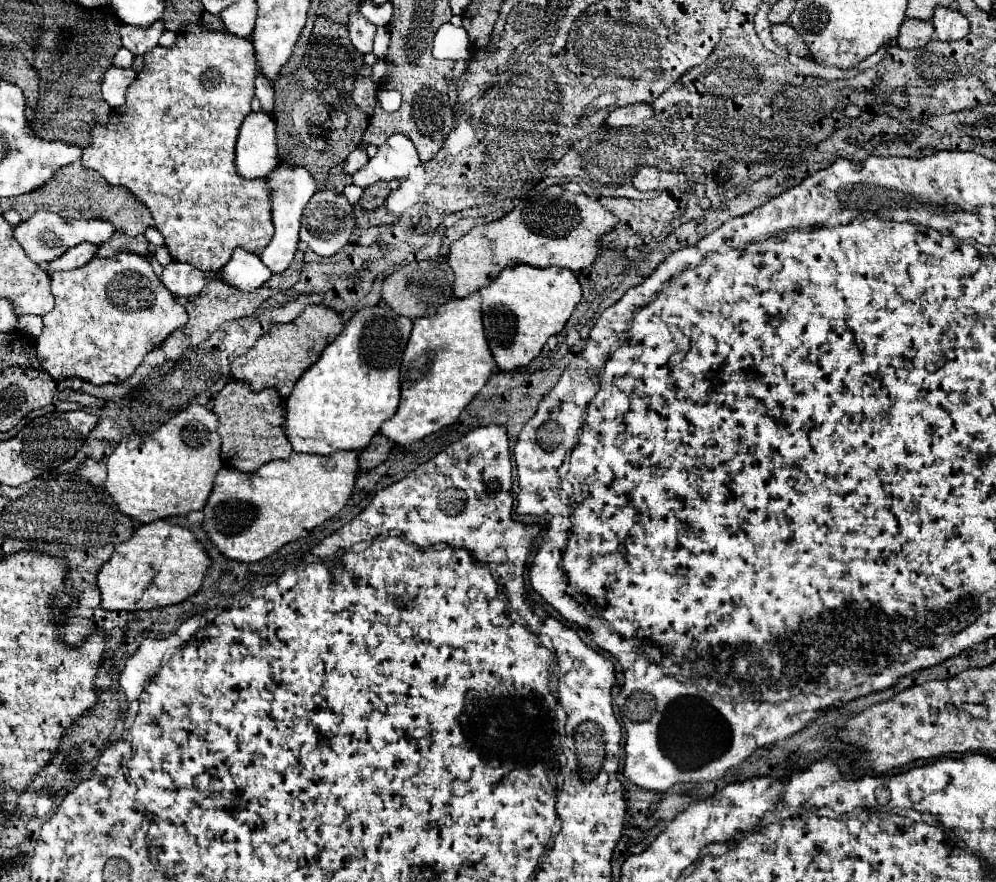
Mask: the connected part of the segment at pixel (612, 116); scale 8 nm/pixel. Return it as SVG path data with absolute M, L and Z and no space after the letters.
M635 103L635 105L627 105L627 107L615 107L609 111L605 125L611 129L619 129L619 127L629 127L629 125L639 125L643 121L647 121L653 115L653 109L649 103Z

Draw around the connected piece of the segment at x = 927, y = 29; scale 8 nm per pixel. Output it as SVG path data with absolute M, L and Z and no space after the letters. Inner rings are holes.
M905 19L905 23L899 27L897 43L903 49L919 49L927 45L927 41L933 37L933 25L931 21L917 21L917 19Z

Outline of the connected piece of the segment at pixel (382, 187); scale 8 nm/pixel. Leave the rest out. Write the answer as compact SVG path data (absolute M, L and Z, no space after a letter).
M379 181L373 183L363 191L363 197L359 201L359 207L364 211L370 211L375 207L383 204L390 193L389 181Z

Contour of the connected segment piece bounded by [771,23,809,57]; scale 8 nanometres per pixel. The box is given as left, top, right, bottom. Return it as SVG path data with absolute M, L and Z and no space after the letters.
M785 23L785 25L773 25L771 27L771 35L773 35L775 43L779 47L785 47L789 53L799 55L799 57L807 57L809 55L809 49L805 47L805 43L797 35L797 31L793 31L789 27L789 23Z

